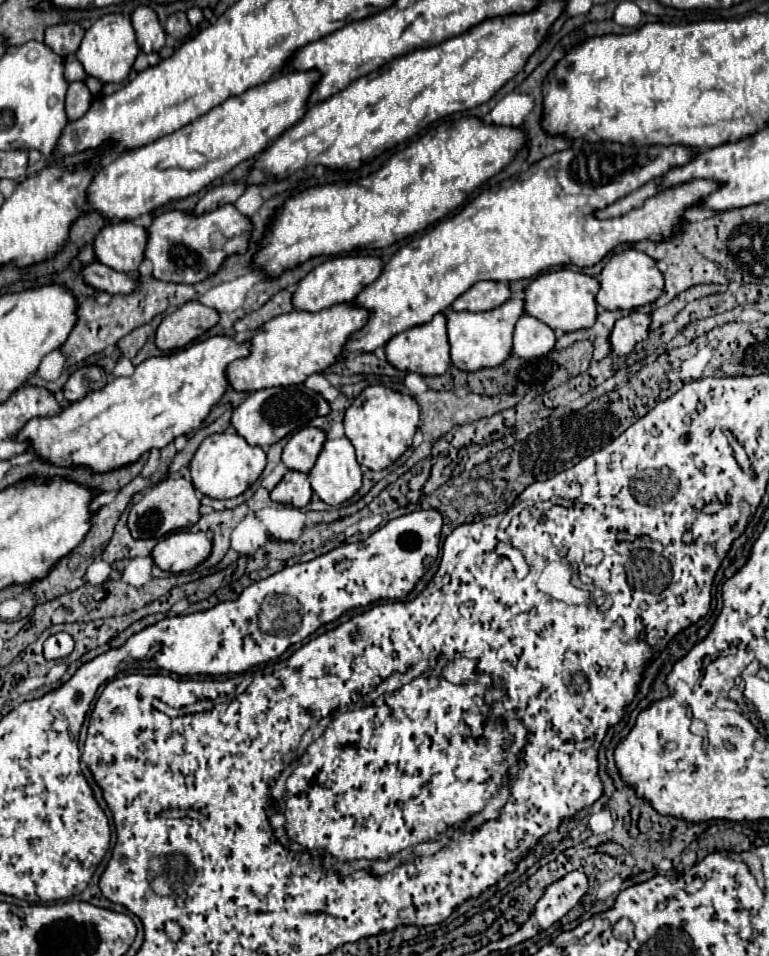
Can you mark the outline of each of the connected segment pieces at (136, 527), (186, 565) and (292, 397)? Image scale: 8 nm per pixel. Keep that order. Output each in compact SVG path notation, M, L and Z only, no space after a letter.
M165 478L161 484L157 484L151 492L143 494L139 502L133 504L129 512L129 530L133 538L163 538L165 534L181 528L191 528L201 518L199 514L199 498L195 494L193 482L185 478Z
M173 532L151 550L153 562L167 572L183 572L195 568L209 556L211 540L205 532Z
M295 384L287 388L265 388L249 394L243 404L233 410L231 426L237 430L239 436L245 438L249 446L267 448L283 436L305 428L315 416L321 414L329 414L329 404L325 402L325 398L317 392L307 390L303 384Z

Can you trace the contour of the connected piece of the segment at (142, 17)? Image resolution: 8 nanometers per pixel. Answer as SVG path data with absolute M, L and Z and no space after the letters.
M137 6L131 14L137 42L143 52L159 52L165 46L165 30L159 24L157 12L149 6Z

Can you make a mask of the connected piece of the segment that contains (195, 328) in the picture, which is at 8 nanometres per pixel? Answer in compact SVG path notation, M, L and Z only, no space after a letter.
M187 302L177 312L163 318L157 328L157 348L179 350L203 336L219 322L219 312L201 302Z

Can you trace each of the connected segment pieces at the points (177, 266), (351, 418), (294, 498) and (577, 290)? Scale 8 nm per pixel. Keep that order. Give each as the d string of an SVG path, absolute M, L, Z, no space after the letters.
M223 204L217 210L203 214L167 210L155 216L153 224L147 230L149 236L145 258L153 264L153 276L165 282L195 284L215 274L225 256L247 250L251 222L247 216L237 212L233 204Z
M367 386L345 412L345 436L351 440L357 462L369 470L383 470L391 466L413 442L419 426L419 406L407 396L385 386Z
M287 470L283 480L271 490L271 500L303 508L311 500L311 494L313 494L313 490L311 490L307 474Z
M569 268L551 270L533 278L531 284L525 288L525 312L529 316L539 318L553 330L573 332L573 330L589 328L593 326L597 316L597 304L595 304L597 288L599 288L597 278L591 278L583 272L569 270Z

